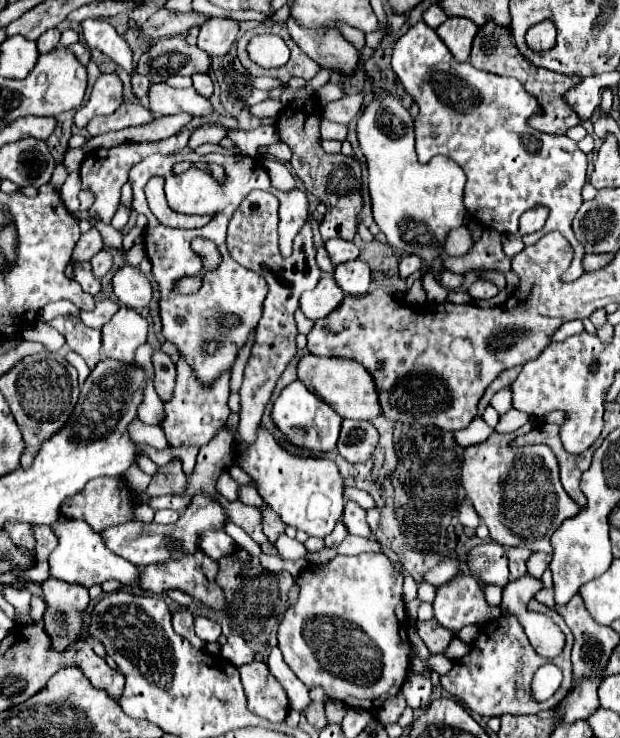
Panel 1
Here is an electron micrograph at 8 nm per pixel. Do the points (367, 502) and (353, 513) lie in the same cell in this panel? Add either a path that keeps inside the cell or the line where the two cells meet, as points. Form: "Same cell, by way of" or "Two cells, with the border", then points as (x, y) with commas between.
Two cells, with the border (346, 499), (353, 499), (355, 502), (358, 502), (362, 506), (362, 509), (366, 510)

